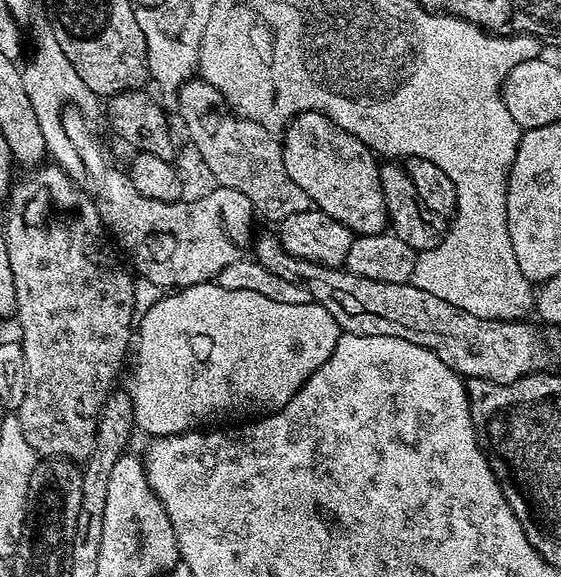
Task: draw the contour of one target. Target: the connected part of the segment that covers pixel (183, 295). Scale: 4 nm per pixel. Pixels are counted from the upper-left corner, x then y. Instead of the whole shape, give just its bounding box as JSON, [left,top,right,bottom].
[130,282,341,438]

